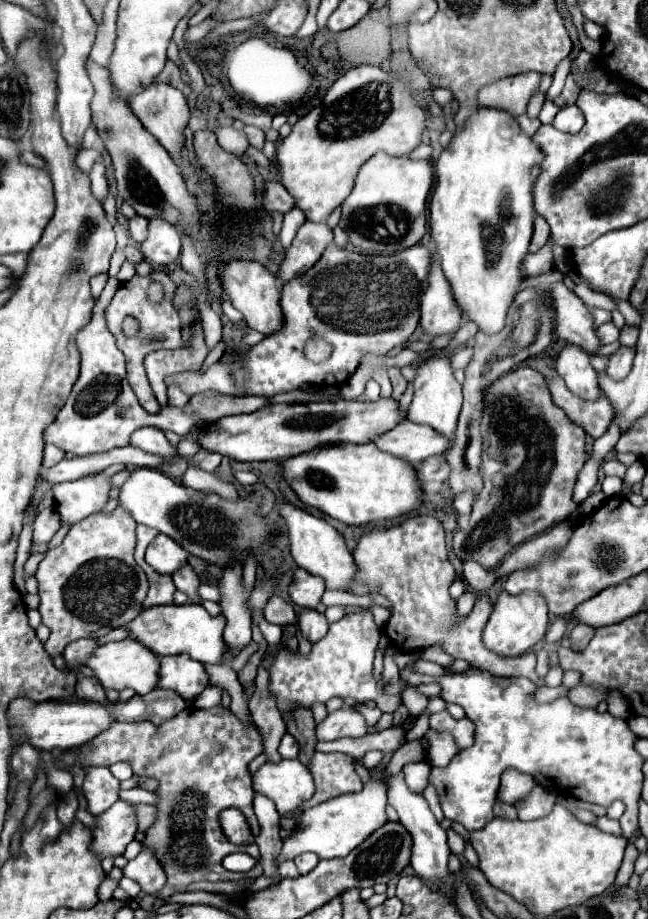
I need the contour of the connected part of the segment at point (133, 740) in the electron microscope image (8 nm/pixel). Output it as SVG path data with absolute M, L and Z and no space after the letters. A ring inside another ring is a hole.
M223 706L209 710L187 708L159 726L149 720L133 724L115 722L97 738L73 750L77 752L77 760L83 768L87 764L109 766L115 762L129 762L135 774L151 776L159 782L159 788L155 790L159 794L157 820L145 832L141 844L155 850L155 856L167 874L167 884L179 892L183 892L191 882L237 882L245 878L259 878L263 874L259 864L243 874L229 872L221 864L221 860L233 852L245 852L259 860L257 844L231 844L219 824L221 810L239 808L249 820L253 834L259 832L257 816L253 816L253 788L249 772L249 762L263 752L261 732L257 732L255 724L243 724Z

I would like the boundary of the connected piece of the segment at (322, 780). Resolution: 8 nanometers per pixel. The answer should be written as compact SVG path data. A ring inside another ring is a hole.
M316 751L309 770L313 774L313 780L317 780L317 792L313 794L313 798L303 803L302 810L341 794L359 792L363 788L363 782L355 772L355 758L349 754Z

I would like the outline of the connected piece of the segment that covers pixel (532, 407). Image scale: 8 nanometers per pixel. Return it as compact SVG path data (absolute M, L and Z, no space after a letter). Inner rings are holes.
M517 368L499 380L495 380L483 392L483 416L481 416L481 434L483 434L483 492L477 496L467 528L461 528L453 536L453 552L465 562L473 560L481 566L495 568L507 552L511 552L521 542L537 536L539 532L551 528L569 518L577 510L573 502L573 486L579 470L587 460L585 450L585 432L573 424L561 408L557 408L547 390L545 378L533 368Z

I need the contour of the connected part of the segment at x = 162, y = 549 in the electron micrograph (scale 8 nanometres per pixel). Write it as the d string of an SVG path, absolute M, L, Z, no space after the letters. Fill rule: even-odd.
M157 534L145 552L147 564L151 564L159 574L173 574L187 562L187 556L189 554L165 534Z

